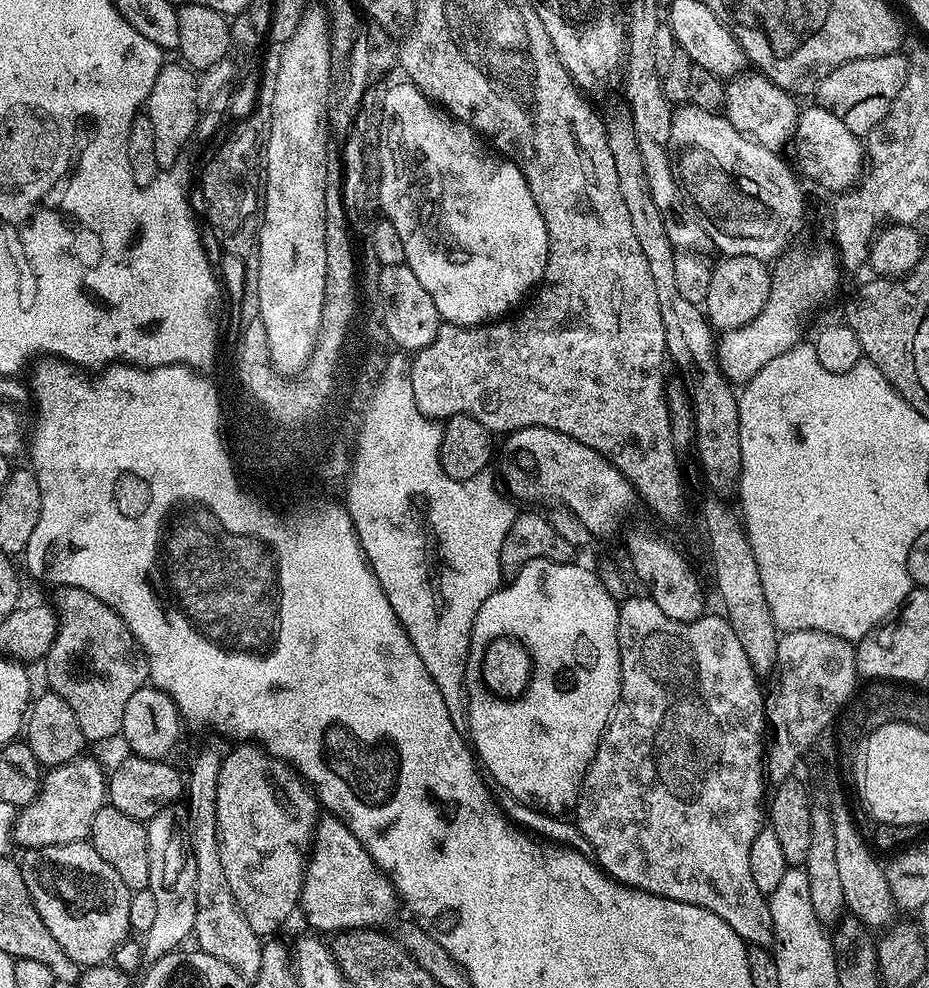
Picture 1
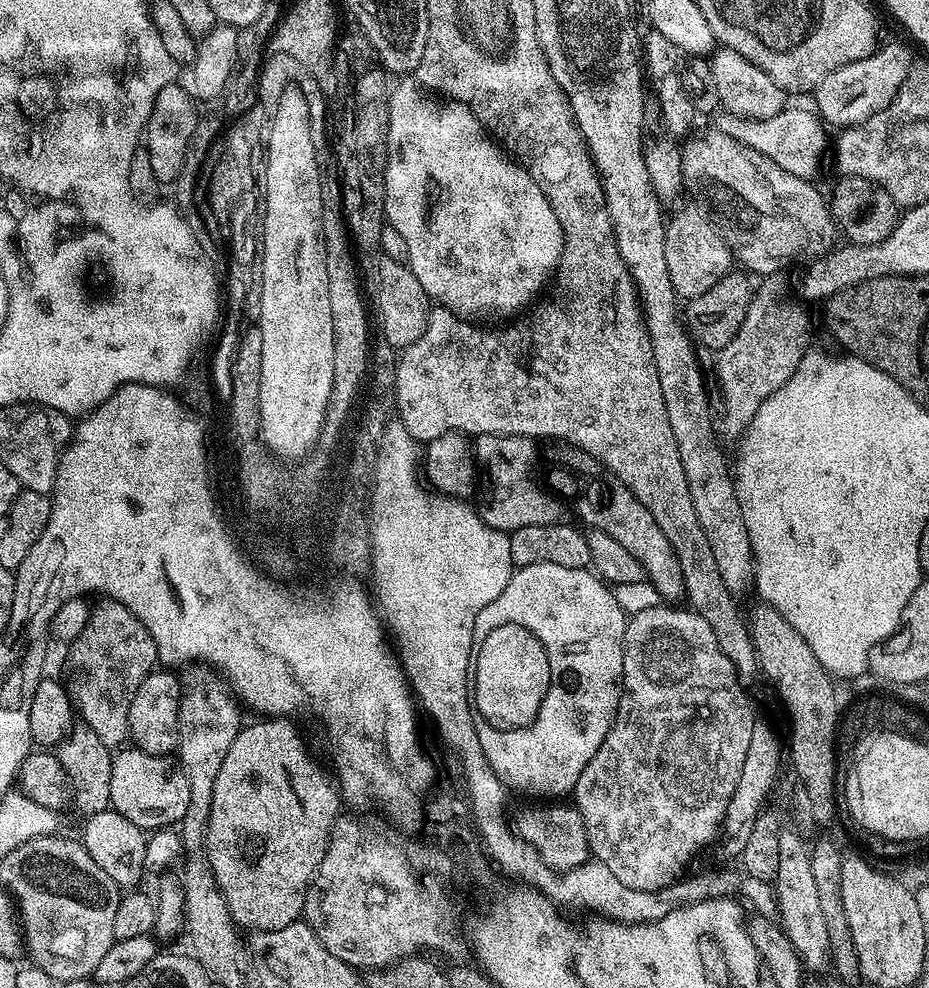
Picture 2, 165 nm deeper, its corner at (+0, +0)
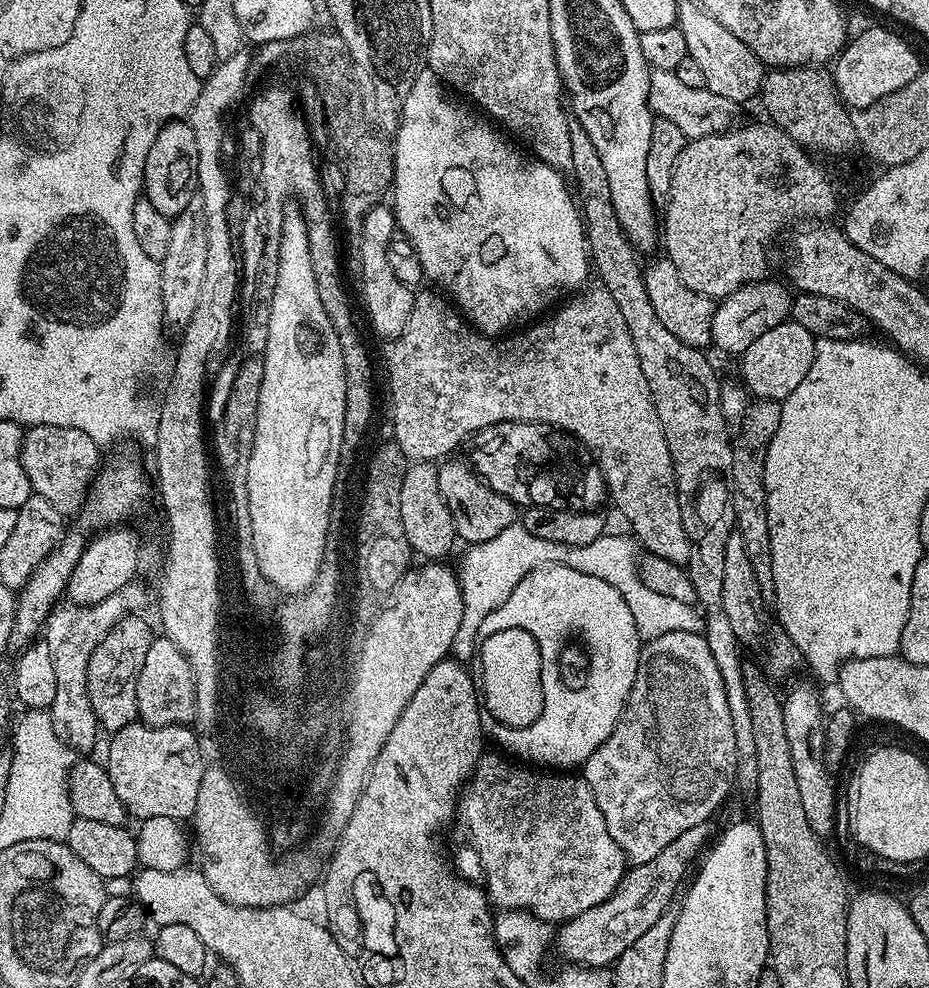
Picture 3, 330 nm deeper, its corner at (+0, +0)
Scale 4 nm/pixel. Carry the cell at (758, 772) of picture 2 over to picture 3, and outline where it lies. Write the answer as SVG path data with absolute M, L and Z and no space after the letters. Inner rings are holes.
M707 823L690 826L686 834L678 834L678 838L674 838L674 842L670 842L670 846L662 850L662 854L650 858L650 862L632 864L620 879L614 894L606 898L606 902L598 902L598 906L590 906L590 910L567 921L561 927L564 928L561 932L559 929L554 940L555 947L560 947L561 954L568 959L565 961L569 965L585 968L608 968L615 965L618 957L645 930L650 930L650 926L654 926L654 922L658 922L662 914L666 914L673 907L682 885L689 879L694 865L701 859L709 843L708 827ZM692 863L694 863L693 868ZM688 871L690 871L689 876ZM680 883L682 883L681 888ZM676 891L678 891L677 896ZM672 899L674 899L673 904Z

